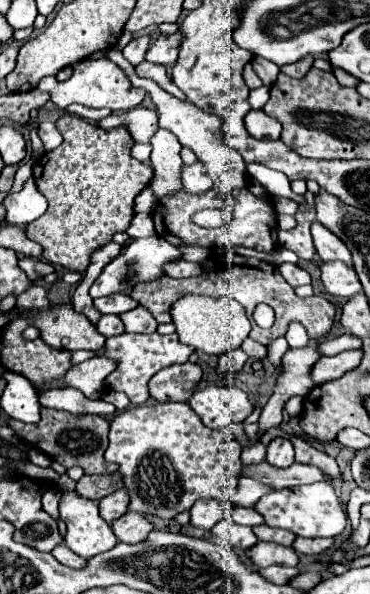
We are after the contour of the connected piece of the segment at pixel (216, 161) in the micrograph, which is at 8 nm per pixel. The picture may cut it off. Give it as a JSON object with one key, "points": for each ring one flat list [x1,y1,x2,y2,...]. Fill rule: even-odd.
{"points":[[110,49,110,51,106,53,106,57,108,57,110,61,114,61,114,63,118,63,122,69,126,69,130,81,132,81,136,87,144,87,144,89,150,93,150,97,152,97,152,101,154,101,154,105,156,105,156,111,158,111,160,127,172,131,182,145,190,147,190,149,196,153,196,157,204,163,204,167,208,169,208,173,218,177,218,189,220,189,218,197,226,197,228,191,232,191,234,187,246,185,246,177,248,177,246,163,244,163,244,159,242,159,234,149,230,149,230,147,224,143,222,129,220,129,220,117,210,115,210,113,204,113,204,111,200,111,200,109,198,109,196,105,192,105,192,103,182,103,182,101,178,101,176,97,172,97,170,93,166,93,162,87,158,87,152,79,138,77,138,75,134,73,134,67,122,57,122,51,120,51,120,49]]}

